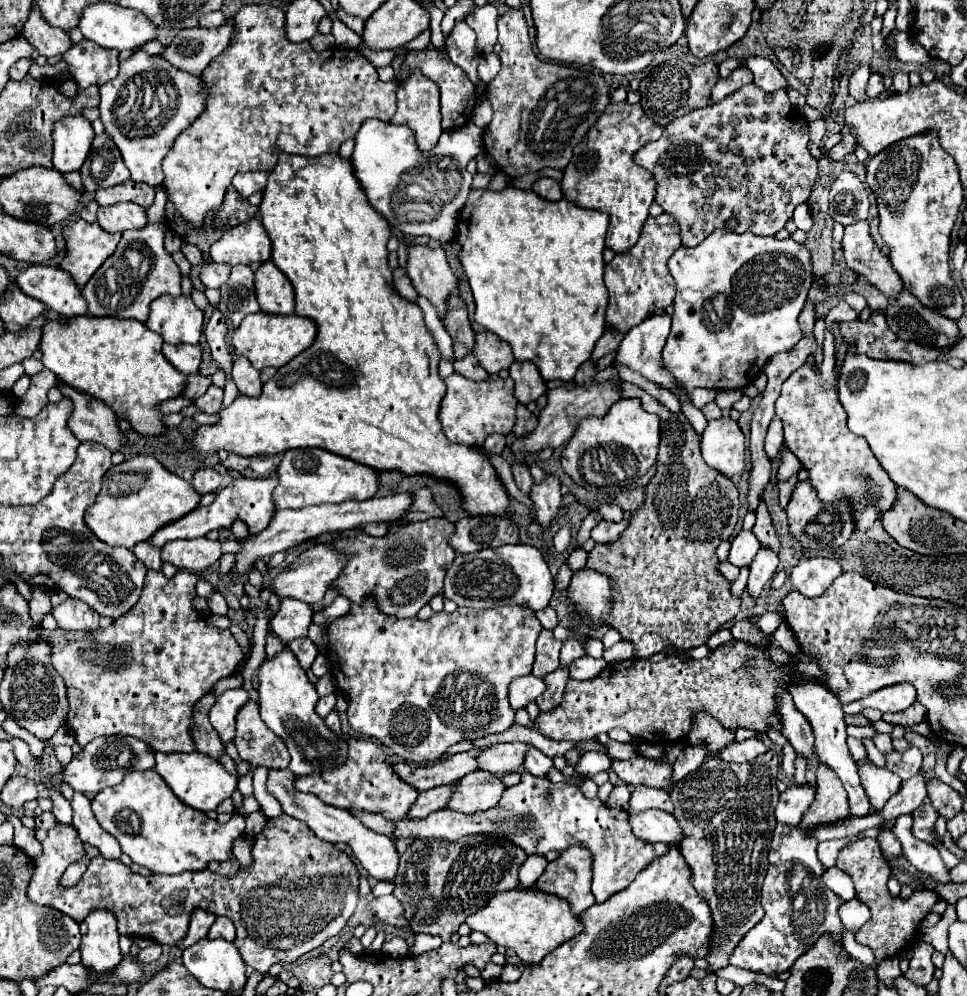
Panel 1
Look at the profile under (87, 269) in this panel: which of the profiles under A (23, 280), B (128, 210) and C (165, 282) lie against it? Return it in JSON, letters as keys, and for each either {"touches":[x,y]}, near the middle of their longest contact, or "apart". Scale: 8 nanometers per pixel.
{"A":{"touches":[71,277]},"B":{"touches":[106,230]},"C":{"touches":[102,262]}}

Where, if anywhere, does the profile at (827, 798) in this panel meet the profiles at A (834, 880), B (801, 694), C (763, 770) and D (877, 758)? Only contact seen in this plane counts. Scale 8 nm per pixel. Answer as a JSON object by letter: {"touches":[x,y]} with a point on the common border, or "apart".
{"A":"apart","B":{"touches":[841,782]},"C":"apart","D":"apart"}

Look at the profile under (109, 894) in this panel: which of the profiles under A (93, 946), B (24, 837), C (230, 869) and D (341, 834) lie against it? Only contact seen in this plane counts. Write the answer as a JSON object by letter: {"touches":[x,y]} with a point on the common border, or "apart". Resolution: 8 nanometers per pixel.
{"A":{"touches":[111,912]},"B":{"touches":[38,843]},"C":{"touches":[222,875]},"D":{"touches":[309,828]}}

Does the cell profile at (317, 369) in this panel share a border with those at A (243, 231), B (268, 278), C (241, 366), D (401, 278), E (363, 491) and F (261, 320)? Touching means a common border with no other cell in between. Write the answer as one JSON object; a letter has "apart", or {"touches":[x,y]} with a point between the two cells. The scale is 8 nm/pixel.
{"A":{"touches":[268,236]},"B":{"touches":[288,281]},"C":{"touches":[254,396]},"D":{"touches":[398,292]},"E":{"touches":[334,453]},"F":{"touches":[307,347]}}

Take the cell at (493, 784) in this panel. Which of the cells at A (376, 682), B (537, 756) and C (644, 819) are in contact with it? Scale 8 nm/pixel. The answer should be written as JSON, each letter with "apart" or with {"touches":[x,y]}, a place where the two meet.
{"A":"apart","B":"apart","C":"apart"}

